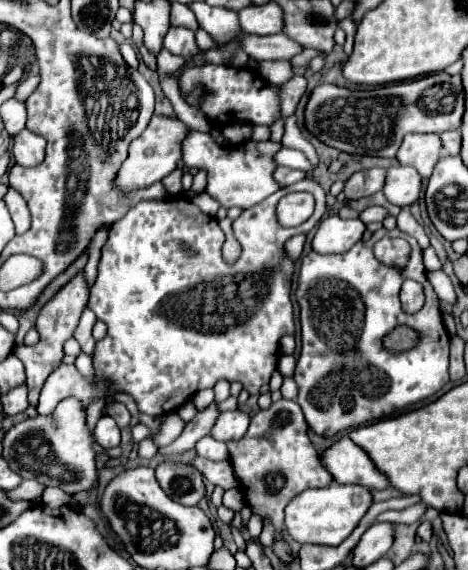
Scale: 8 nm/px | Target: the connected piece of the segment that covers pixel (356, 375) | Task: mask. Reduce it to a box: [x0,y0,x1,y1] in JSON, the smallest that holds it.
[295,229,449,435]

